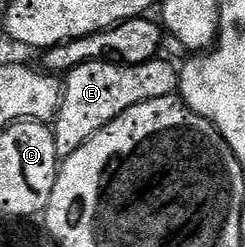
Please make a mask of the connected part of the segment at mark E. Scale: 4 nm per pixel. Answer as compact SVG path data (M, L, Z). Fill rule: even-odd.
M164 58L148 60L142 64L118 64L107 59L75 66L64 77L61 104L51 124L58 157L75 154L83 142L119 118L119 114L131 110L131 106L144 100L174 95L178 88L178 69L172 68Z

